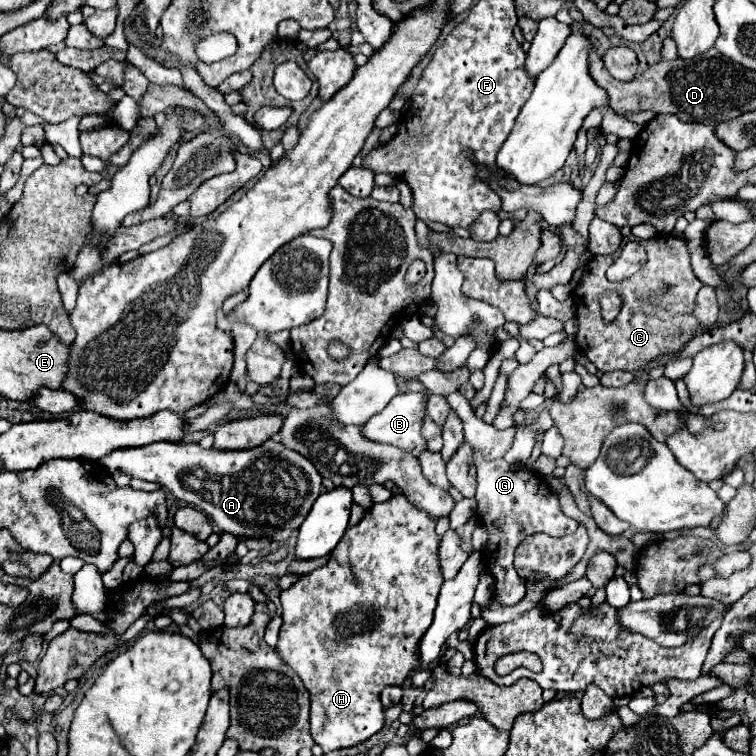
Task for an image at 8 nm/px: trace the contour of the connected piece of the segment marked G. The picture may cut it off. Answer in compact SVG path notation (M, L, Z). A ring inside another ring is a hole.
M474 453L474 465L478 471L476 517L478 523L484 525L488 531L488 543L482 549L482 555L488 571L494 577L494 599L498 599L502 605L516 605L518 601L524 599L522 597L524 593L518 591L520 577L516 575L516 569L512 565L518 543L524 537L540 531L552 537L562 537L574 533L578 523L562 513L558 495L550 489L546 479L530 471L526 465L510 465L506 461L486 461L480 459L478 453Z

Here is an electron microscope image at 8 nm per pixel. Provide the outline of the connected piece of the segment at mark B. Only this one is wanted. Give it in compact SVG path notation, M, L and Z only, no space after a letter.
M402 393L396 395L378 415L374 415L372 419L368 419L362 425L362 435L370 441L376 443L388 443L394 447L400 447L402 451L408 451L412 455L420 455L426 449L426 441L420 435L420 425L422 425L422 417L424 417L424 395L422 393Z

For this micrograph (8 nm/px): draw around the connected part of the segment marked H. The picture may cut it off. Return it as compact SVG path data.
M394 495L384 503L372 505L362 521L346 531L324 567L302 575L292 587L280 593L284 623L276 647L284 663L300 675L310 691L310 733L324 753L354 747L378 733L384 727L380 691L386 685L404 683L412 667L416 667L416 643L432 623L442 587L440 567L436 563L440 537L434 533L434 525L436 523L428 519L424 511L412 507L404 495Z

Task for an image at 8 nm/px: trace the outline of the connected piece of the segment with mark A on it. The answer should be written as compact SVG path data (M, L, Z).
M272 439L242 451L202 449L198 443L152 443L110 451L100 463L110 475L122 471L134 479L168 487L176 499L212 517L220 531L236 537L270 537L282 543L306 519L322 485L322 475L306 457Z

